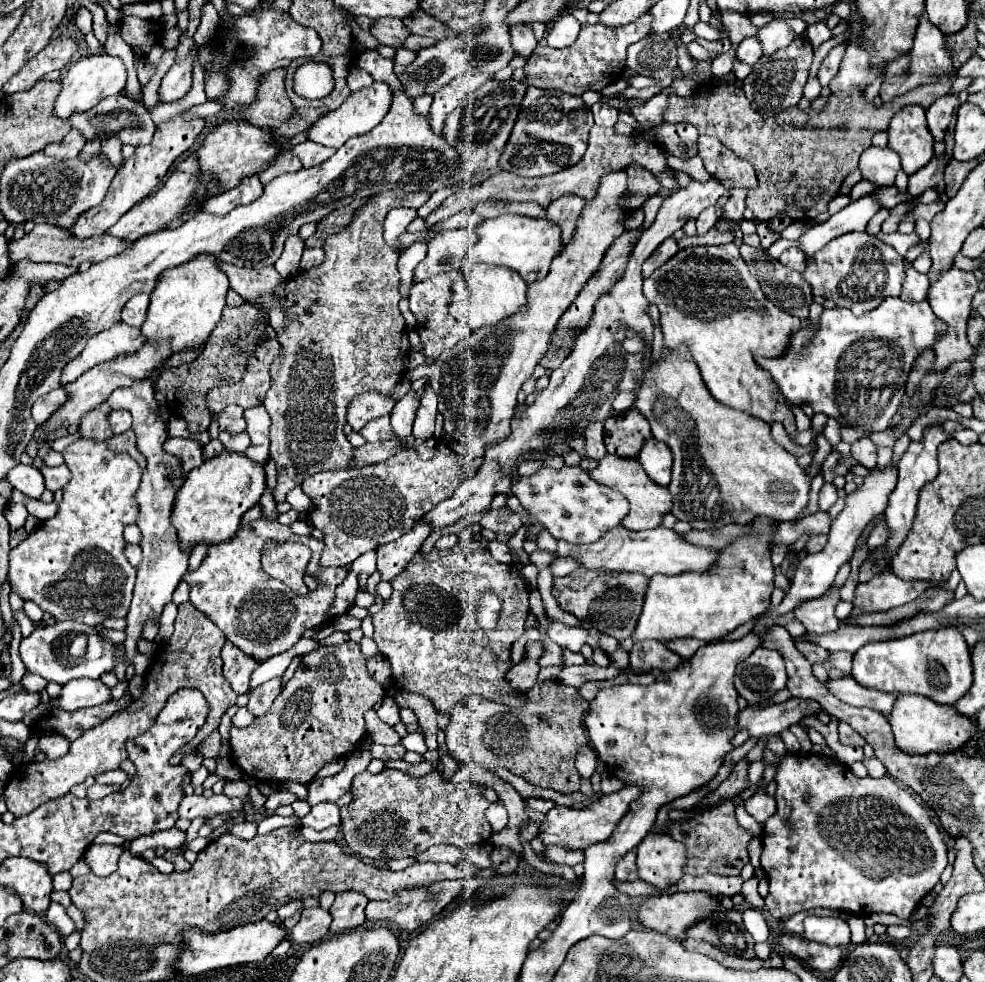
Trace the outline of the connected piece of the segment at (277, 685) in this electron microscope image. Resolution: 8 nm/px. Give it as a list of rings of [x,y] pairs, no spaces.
[[[277,676],[277,678],[273,678],[273,680],[265,682],[261,688],[255,688],[255,690],[249,694],[249,704],[247,704],[247,708],[249,708],[249,712],[251,712],[253,716],[261,716],[261,714],[265,714],[265,712],[271,708],[273,700],[279,696],[279,692],[281,692],[281,688],[283,688],[281,682],[283,682],[283,678]]]

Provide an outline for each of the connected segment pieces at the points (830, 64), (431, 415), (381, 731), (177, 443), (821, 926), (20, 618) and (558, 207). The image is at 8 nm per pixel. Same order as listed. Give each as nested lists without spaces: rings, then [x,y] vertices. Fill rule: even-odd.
[[[845,42],[839,44],[839,46],[835,46],[835,48],[827,54],[827,58],[823,60],[823,64],[821,64],[821,68],[819,68],[819,74],[817,74],[817,78],[819,78],[819,82],[821,82],[823,88],[829,86],[829,80],[837,74],[839,64],[841,64],[841,58],[843,58],[843,54],[845,54],[845,48],[847,48]]]
[[[427,382],[425,394],[421,396],[421,408],[419,408],[415,424],[413,424],[413,436],[415,438],[427,440],[433,436],[435,414],[437,414],[437,398],[435,398],[435,392],[429,388],[429,382]]]
[[[367,710],[365,712],[365,722],[367,722],[367,730],[371,734],[371,740],[375,744],[383,744],[383,746],[393,746],[399,744],[399,734],[387,726],[385,722],[381,722],[381,718],[375,714],[375,710]]]
[[[169,438],[167,440],[167,452],[175,454],[183,462],[183,472],[189,474],[189,470],[199,468],[203,464],[203,454],[201,454],[201,444],[193,438],[189,440],[177,440]]]
[[[805,918],[803,938],[825,944],[825,946],[847,946],[851,942],[849,924],[843,918]]]
[[[23,610],[13,612],[13,615],[20,626],[22,637],[28,637],[36,629],[35,622],[29,619]]]
[[[573,194],[561,196],[547,208],[547,220],[553,220],[563,230],[563,242],[571,240],[571,234],[575,232],[575,222],[585,206],[585,200]]]

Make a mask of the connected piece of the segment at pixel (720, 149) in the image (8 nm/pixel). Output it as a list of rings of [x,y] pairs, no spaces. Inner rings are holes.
[[[699,136],[697,150],[699,150],[699,156],[705,164],[705,170],[715,180],[723,182],[729,190],[757,188],[757,176],[755,176],[753,166],[749,166],[747,160],[739,158],[735,152],[731,152],[727,146],[723,146],[717,138]]]

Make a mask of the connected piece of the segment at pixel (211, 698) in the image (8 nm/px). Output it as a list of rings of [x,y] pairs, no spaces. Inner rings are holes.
[[[191,602],[179,604],[175,632],[169,638],[169,642],[165,644],[161,656],[147,670],[145,690],[143,690],[141,698],[137,702],[133,702],[133,706],[129,706],[127,710],[113,714],[111,720],[87,730],[83,736],[73,740],[69,752],[63,758],[43,760],[43,762],[33,760],[29,764],[15,766],[15,770],[11,772],[11,778],[7,782],[7,788],[5,788],[5,800],[7,800],[9,812],[15,818],[21,818],[21,816],[33,812],[35,808],[39,808],[41,804],[45,804],[47,800],[65,796],[71,790],[71,786],[85,782],[87,776],[97,776],[101,772],[117,770],[119,764],[125,760],[125,742],[129,738],[141,736],[143,732],[149,730],[149,726],[155,722],[157,714],[163,710],[167,698],[181,688],[197,688],[205,694],[205,698],[211,706],[211,714],[209,714],[205,726],[199,730],[199,734],[171,757],[173,766],[180,764],[183,754],[197,750],[199,742],[205,740],[213,730],[217,730],[221,716],[227,712],[227,708],[237,702],[239,694],[231,688],[231,684],[221,674],[223,662],[221,662],[219,652],[221,652],[223,644],[225,644],[225,634],[211,620],[207,620],[201,610],[195,610],[195,606],[191,606]]]

